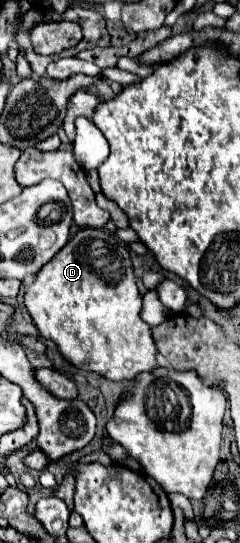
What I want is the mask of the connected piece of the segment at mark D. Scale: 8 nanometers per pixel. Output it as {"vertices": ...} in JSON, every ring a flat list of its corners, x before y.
{"vertices":[[81,228,35,276,25,292,25,306,43,338,53,340,59,352,77,368,97,372,109,380,133,380,139,372,157,366,157,348,151,338,151,326,139,318,141,296,135,284,129,250,101,228]]}

